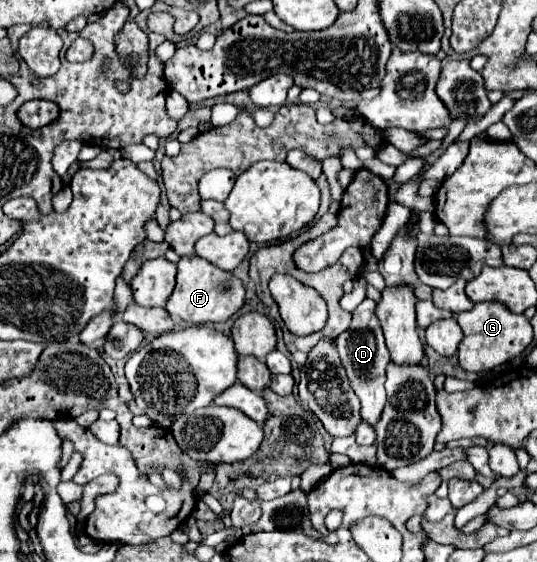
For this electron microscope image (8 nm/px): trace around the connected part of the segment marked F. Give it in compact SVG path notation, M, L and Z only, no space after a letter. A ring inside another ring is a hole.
M195 255L181 257L177 269L177 285L165 305L169 315L175 315L189 323L221 323L241 309L245 301L245 289L233 273L227 273Z

